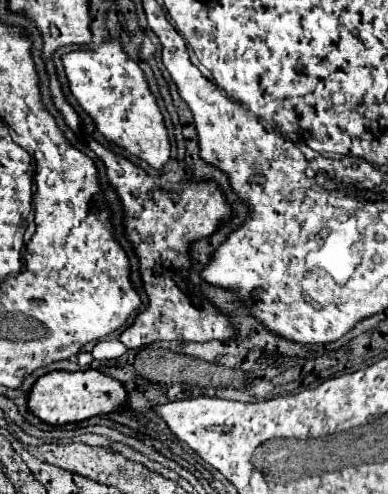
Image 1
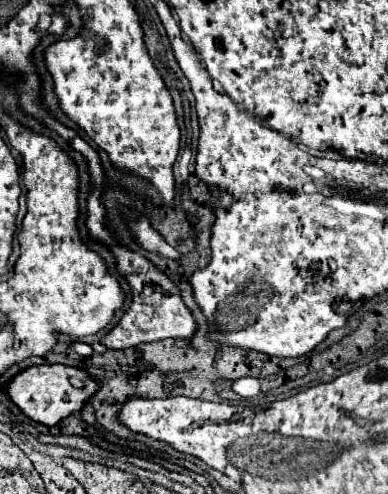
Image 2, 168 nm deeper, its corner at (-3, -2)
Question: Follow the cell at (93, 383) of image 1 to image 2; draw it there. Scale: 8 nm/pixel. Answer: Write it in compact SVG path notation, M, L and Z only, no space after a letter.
M33 365L17 373L5 383L5 393L9 399L33 421L39 421L47 427L57 425L71 413L79 413L83 403L89 401L97 391L97 383L83 369L67 365Z

